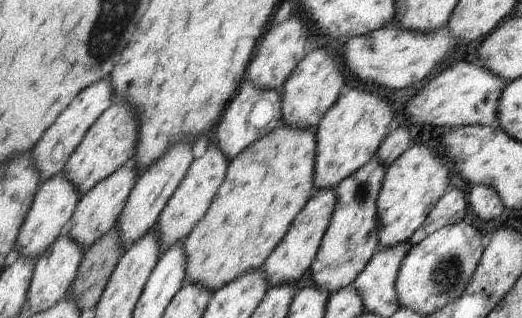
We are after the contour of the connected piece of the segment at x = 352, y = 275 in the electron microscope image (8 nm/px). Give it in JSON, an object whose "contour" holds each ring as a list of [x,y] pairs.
{"contour":[[[373,156],[369,163],[346,177],[334,189],[337,203],[332,211],[329,227],[324,233],[320,248],[310,267],[313,285],[328,294],[352,285],[373,254],[380,248],[376,201],[386,174],[386,167],[376,156]]]}

